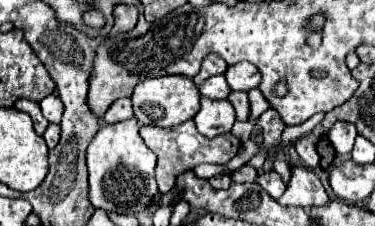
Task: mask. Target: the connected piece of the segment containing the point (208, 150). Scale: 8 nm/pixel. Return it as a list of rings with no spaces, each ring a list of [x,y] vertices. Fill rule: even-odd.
[[[192,119],[186,121],[186,123],[180,123],[176,127],[170,127],[170,129],[162,129],[162,127],[154,127],[154,125],[142,125],[140,135],[146,141],[146,145],[158,155],[156,183],[158,183],[158,189],[162,193],[168,193],[174,187],[176,177],[180,173],[184,173],[186,169],[192,169],[200,163],[218,163],[218,165],[222,165],[222,163],[230,161],[240,149],[240,141],[232,133],[220,135],[216,139],[208,139],[208,137],[200,135],[196,131],[196,123]]]

